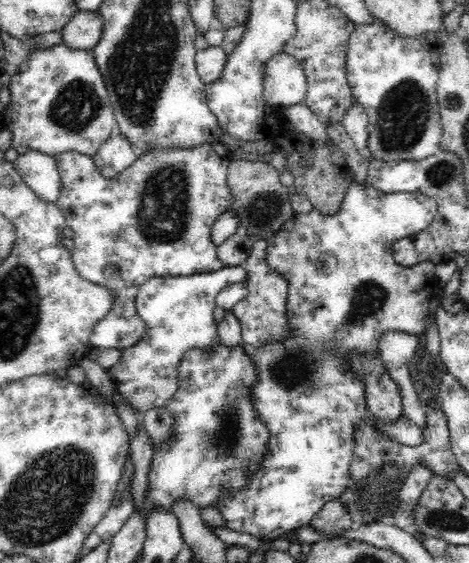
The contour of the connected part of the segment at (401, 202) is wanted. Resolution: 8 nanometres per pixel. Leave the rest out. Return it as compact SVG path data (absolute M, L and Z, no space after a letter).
M352 182L349 185L349 190L347 190L347 195L345 195L342 207L338 213L327 216L311 209L304 214L295 214L282 225L281 231L277 231L273 240L268 243L267 264L273 270L277 270L279 275L285 277L285 281L287 281L287 304L288 312L290 313L288 315L290 327L287 327L287 339L283 342L267 343L263 347L244 344L245 352L249 352L249 356L255 360L257 372L259 372L259 381L251 387L251 402L253 402L253 408L257 410L257 414L261 416L261 420L269 428L269 441L267 443L265 457L261 461L261 469L253 471L253 475L247 481L247 489L225 491L219 497L215 508L219 510L219 515L223 518L225 527L240 531L241 533L250 533L253 537L257 537L261 541L271 541L281 537L287 531L293 531L297 527L309 524L313 516L325 503L333 499L338 499L339 495L351 485L352 477L350 476L349 470L353 449L355 449L354 427L361 420L369 420L369 423L375 427L375 430L379 430L383 436L389 436L391 445L401 444L415 448L423 443L423 428L415 425L408 417L401 416L395 423L380 423L371 413L368 413L364 401L362 378L354 377L354 373L347 370L347 365L344 361L351 354L351 351L363 351L363 353L377 352L378 339L385 330L403 330L404 332L411 332L411 334L419 336L424 333L424 330L429 325L431 317L428 313L429 303L435 299L434 297L441 289L441 285L435 279L434 269L436 263L427 260L426 262L417 262L411 267L399 265L392 255L392 248L397 241L405 239L407 236L415 235L419 231L429 227L437 210L437 203L420 192L387 194L366 183L360 185L359 183Z

